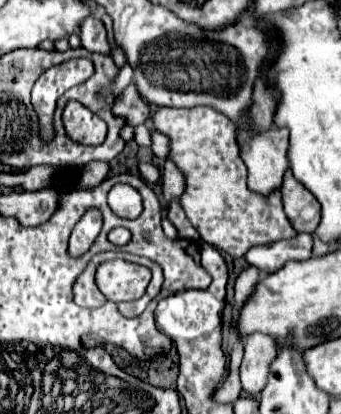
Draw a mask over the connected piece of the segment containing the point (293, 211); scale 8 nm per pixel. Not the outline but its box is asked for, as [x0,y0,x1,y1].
[281,169,321,233]

